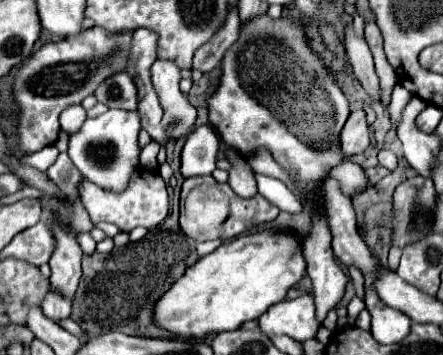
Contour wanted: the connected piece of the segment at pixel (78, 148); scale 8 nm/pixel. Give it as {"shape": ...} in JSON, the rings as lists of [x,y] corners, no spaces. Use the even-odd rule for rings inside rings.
{"shape":[[[109,110],[97,118],[87,118],[83,122],[83,126],[75,132],[69,134],[69,148],[67,154],[71,158],[71,162],[77,166],[77,170],[83,174],[85,180],[109,190],[109,192],[123,192],[129,186],[129,180],[133,176],[133,172],[139,168],[139,142],[137,142],[137,134],[139,134],[139,112],[137,110]]]}

